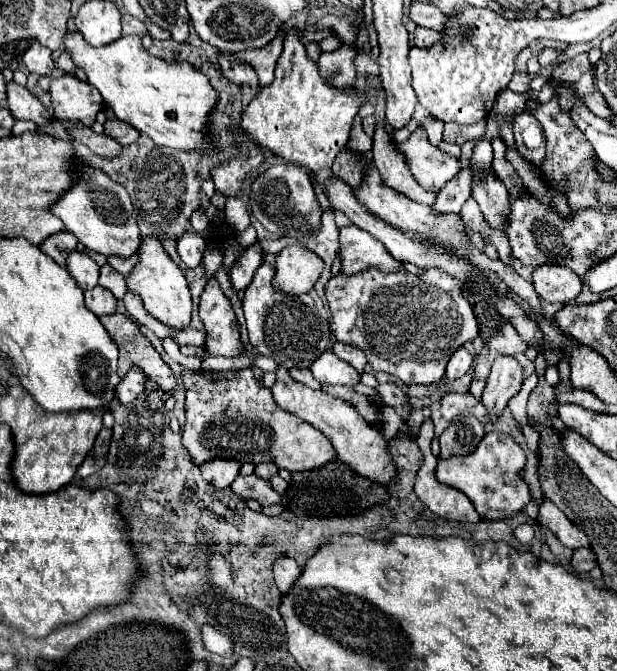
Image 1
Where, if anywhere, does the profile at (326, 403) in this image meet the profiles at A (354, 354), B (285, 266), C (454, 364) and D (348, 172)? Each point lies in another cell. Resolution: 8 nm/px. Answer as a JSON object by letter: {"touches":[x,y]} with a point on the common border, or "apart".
{"A":"apart","B":"apart","C":"apart","D":"apart"}

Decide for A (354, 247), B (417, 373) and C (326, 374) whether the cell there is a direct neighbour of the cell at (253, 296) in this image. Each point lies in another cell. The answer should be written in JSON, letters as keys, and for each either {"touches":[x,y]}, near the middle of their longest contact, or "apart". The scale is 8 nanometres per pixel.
{"A":"apart","B":{"touches":[329,327]},"C":{"touches":[318,357]}}

